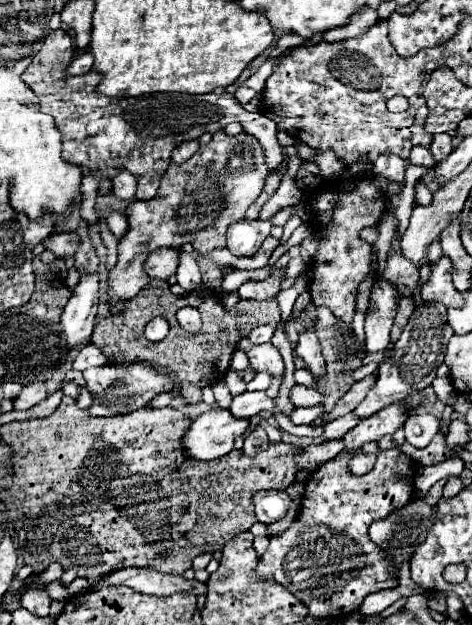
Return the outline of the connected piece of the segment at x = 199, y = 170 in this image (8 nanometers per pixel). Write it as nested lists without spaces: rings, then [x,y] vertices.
[[[217,131],[211,143],[201,145],[189,161],[181,165],[171,163],[167,173],[161,177],[157,197],[151,201],[135,199],[125,211],[129,231],[119,241],[119,261],[109,273],[109,303],[115,305],[121,297],[133,299],[141,289],[145,289],[145,285],[149,285],[151,279],[143,269],[149,251],[161,247],[183,247],[185,243],[191,243],[197,253],[223,249],[229,225],[245,219],[245,211],[259,197],[267,175],[269,171],[261,145],[247,133],[231,137],[225,131]]]

